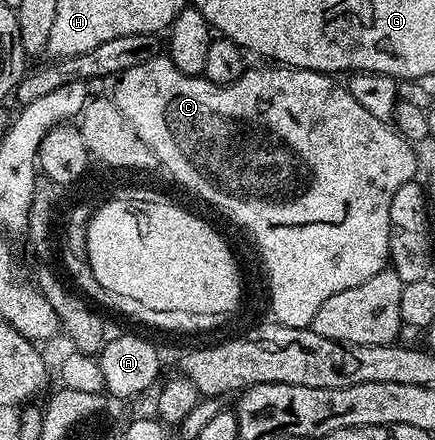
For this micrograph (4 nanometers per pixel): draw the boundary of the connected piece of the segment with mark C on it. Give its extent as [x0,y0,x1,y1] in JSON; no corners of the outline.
[111,56,417,328]

